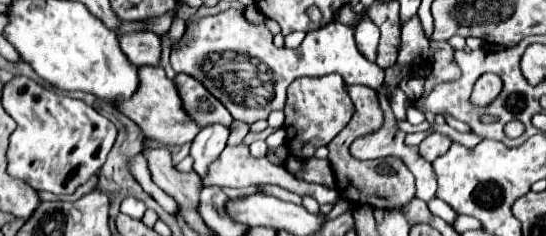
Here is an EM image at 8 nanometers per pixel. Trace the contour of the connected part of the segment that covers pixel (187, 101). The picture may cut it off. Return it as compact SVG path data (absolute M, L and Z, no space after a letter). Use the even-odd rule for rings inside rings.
M177 74L175 84L181 94L185 110L197 120L197 124L201 124L201 128L205 124L215 122L225 124L227 128L231 126L233 118L229 116L229 110L217 98L213 98L213 94L207 92L199 80L193 80L193 76Z

